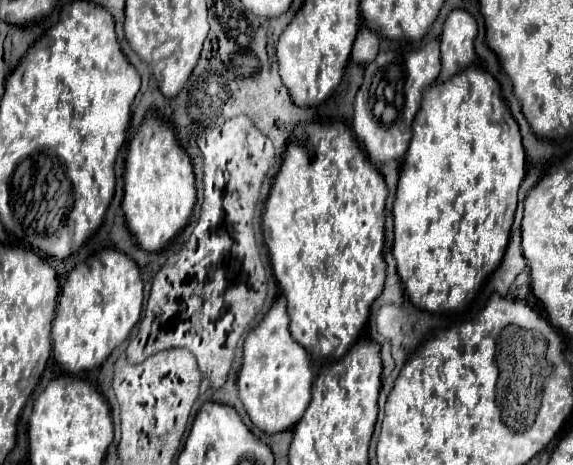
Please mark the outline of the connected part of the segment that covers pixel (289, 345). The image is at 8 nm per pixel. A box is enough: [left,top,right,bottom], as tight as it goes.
[237,296,311,434]

